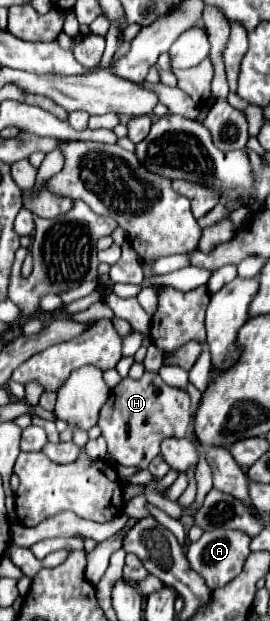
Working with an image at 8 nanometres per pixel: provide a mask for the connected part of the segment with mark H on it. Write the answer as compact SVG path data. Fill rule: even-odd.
M144 373L142 379L134 381L126 377L112 389L106 405L102 407L98 425L102 429L102 437L108 443L108 453L116 459L116 463L146 469L160 453L162 437L186 435L190 415L190 397L186 391L166 385L158 375Z

